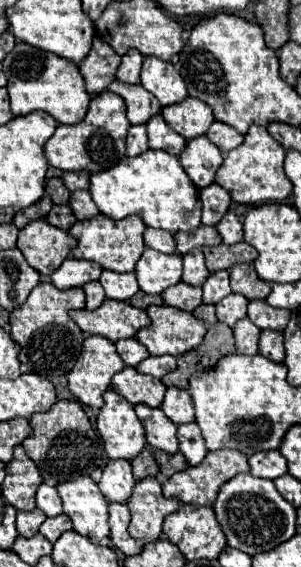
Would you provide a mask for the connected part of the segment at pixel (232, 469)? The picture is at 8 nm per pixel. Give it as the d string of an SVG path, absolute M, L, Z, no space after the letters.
M218 449L218 451L208 451L204 461L188 467L176 475L172 475L164 485L162 485L162 493L164 497L176 497L182 503L192 503L192 505L212 505L218 489L222 483L226 483L228 479L232 479L238 473L248 473L248 457L244 453L240 453L238 449Z

